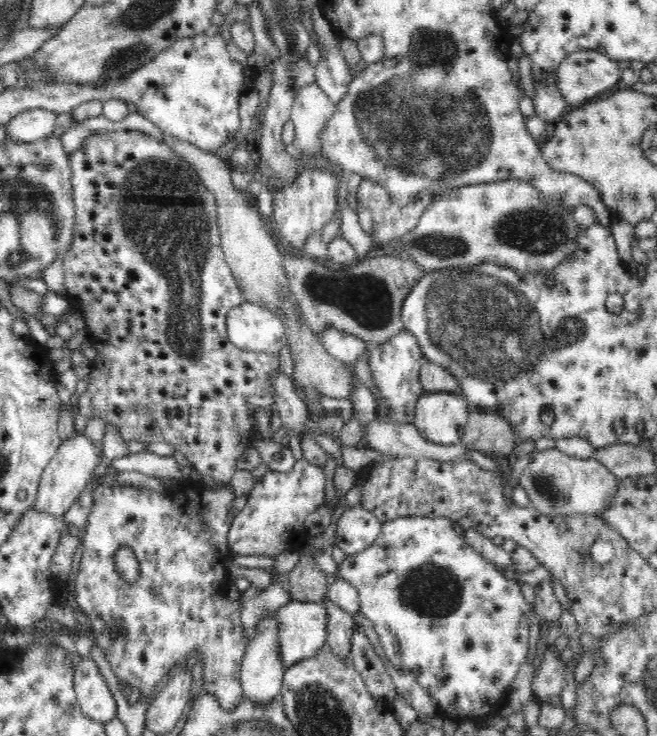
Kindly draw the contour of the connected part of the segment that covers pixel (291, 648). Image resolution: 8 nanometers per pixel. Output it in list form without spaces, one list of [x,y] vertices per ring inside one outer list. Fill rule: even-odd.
[[[290,600],[276,611],[278,620],[278,639],[280,639],[280,655],[282,663],[288,668],[304,658],[314,656],[326,642],[326,605],[320,602],[298,602]]]

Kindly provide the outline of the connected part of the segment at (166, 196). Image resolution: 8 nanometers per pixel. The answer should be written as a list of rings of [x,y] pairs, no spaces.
[[[117,130],[92,134],[78,150],[68,153],[68,158],[72,171],[72,200],[76,212],[76,228],[74,228],[73,244],[70,245],[68,253],[63,255],[63,274],[67,297],[76,312],[85,320],[88,339],[96,349],[92,370],[87,378],[88,388],[77,398],[79,410],[86,420],[98,416],[102,422],[115,424],[125,443],[135,440],[144,446],[153,442],[172,445],[176,451],[184,454],[200,475],[210,476],[220,485],[229,484],[237,472],[236,458],[239,458],[246,448],[251,447],[254,422],[252,414],[258,408],[273,405],[274,397],[269,378],[278,372],[279,363],[275,360],[279,357],[244,350],[228,338],[226,314],[230,308],[240,306],[245,298],[236,286],[237,282],[221,247],[214,195],[203,185],[198,173],[163,140],[140,131]]]

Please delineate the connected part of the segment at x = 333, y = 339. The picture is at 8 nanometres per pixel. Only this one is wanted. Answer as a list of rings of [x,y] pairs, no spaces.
[[[331,328],[322,331],[321,337],[325,349],[343,363],[354,365],[364,352],[367,353],[367,360],[369,358],[370,346],[357,336]]]

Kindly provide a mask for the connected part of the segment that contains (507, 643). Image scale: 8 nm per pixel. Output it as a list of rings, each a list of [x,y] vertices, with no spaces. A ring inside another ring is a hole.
[[[401,517],[392,521],[384,521],[380,534],[376,536],[374,544],[360,550],[355,554],[347,554],[342,564],[338,566],[337,577],[346,580],[358,589],[360,597],[360,610],[374,623],[379,643],[386,654],[386,658],[396,670],[417,672],[417,681],[428,692],[438,707],[449,714],[469,714],[473,718],[484,718],[491,710],[498,710],[502,706],[502,695],[511,690],[512,680],[518,676],[518,671],[524,664],[528,654],[528,642],[530,642],[530,605],[524,601],[521,584],[516,579],[510,579],[503,575],[502,570],[489,564],[481,554],[470,545],[466,545],[464,537],[458,535],[455,524],[450,518],[437,517]]]

